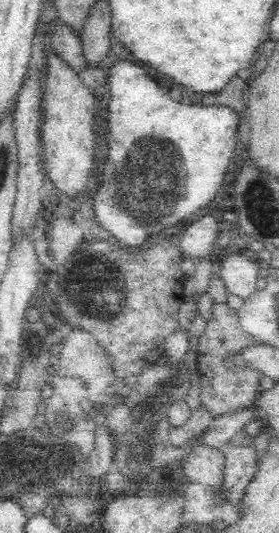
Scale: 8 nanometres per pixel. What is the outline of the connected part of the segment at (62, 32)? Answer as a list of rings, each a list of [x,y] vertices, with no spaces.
[[[65,24],[57,26],[51,35],[49,49],[52,54],[60,58],[64,65],[79,74],[87,67],[87,60],[83,55],[81,39],[76,37]]]

